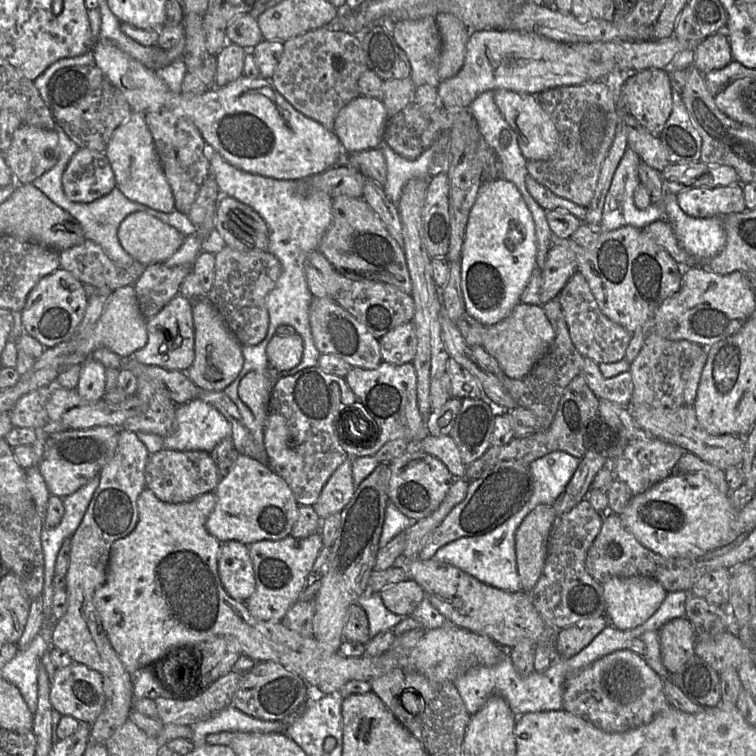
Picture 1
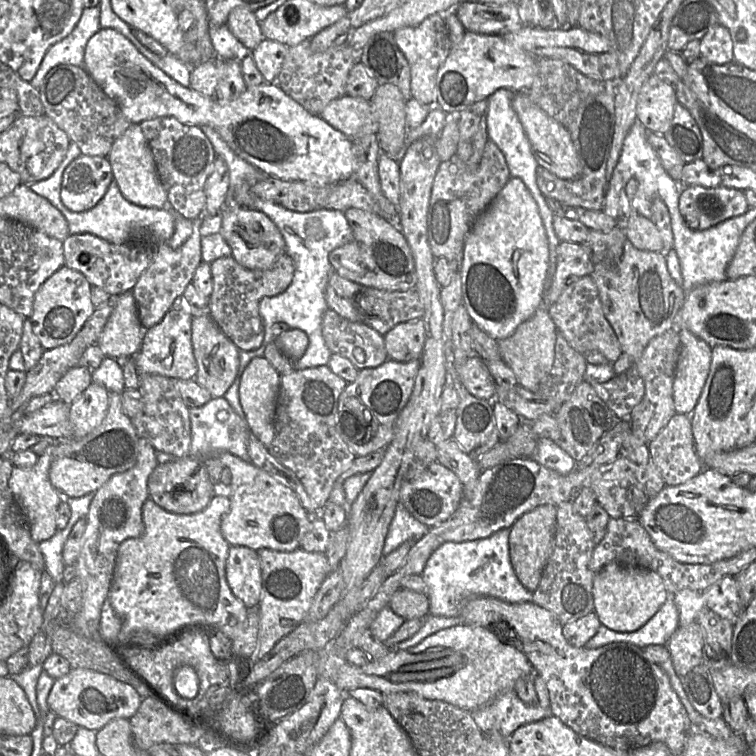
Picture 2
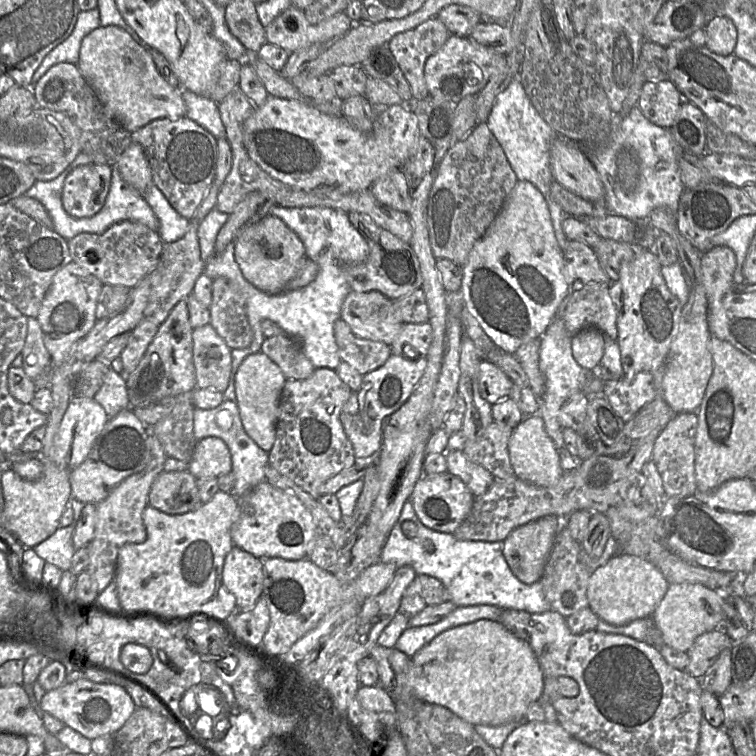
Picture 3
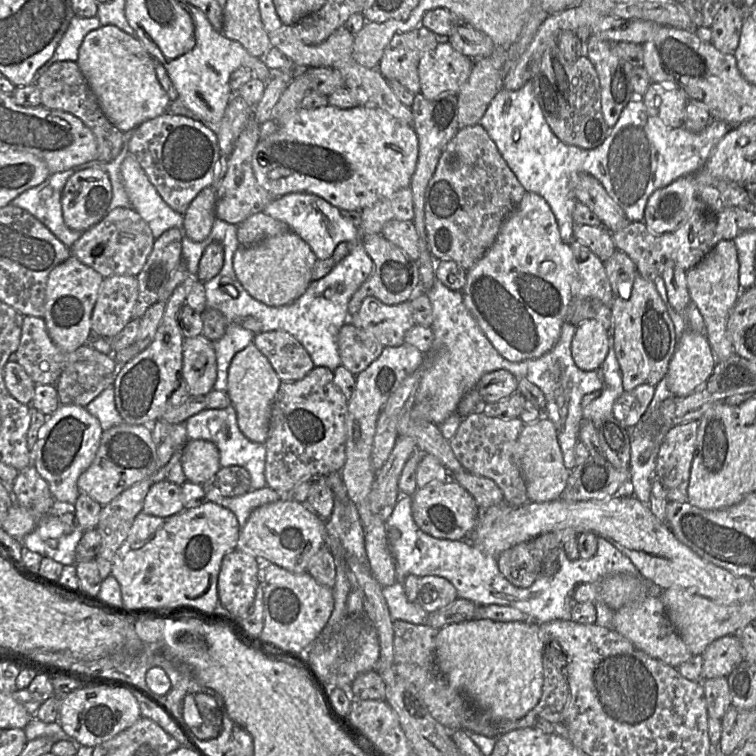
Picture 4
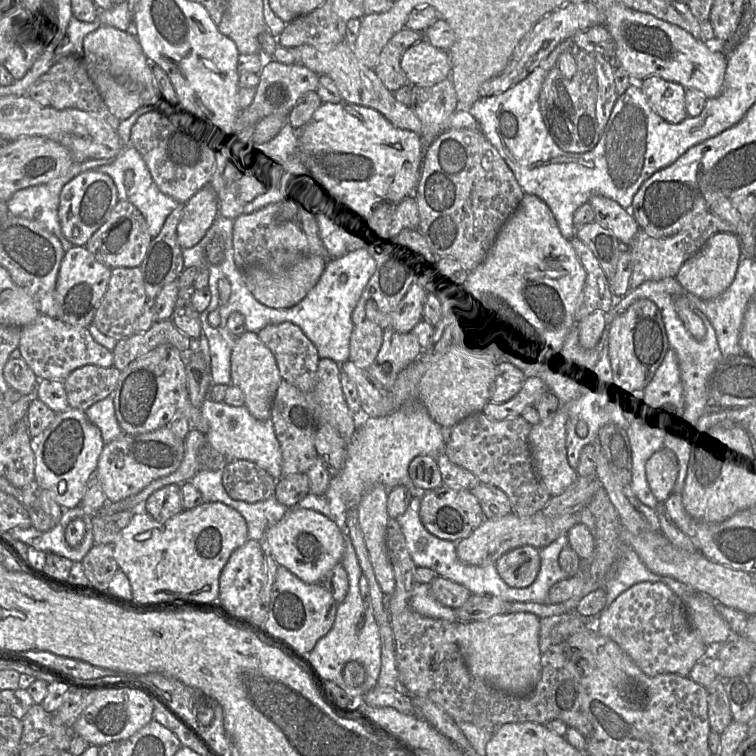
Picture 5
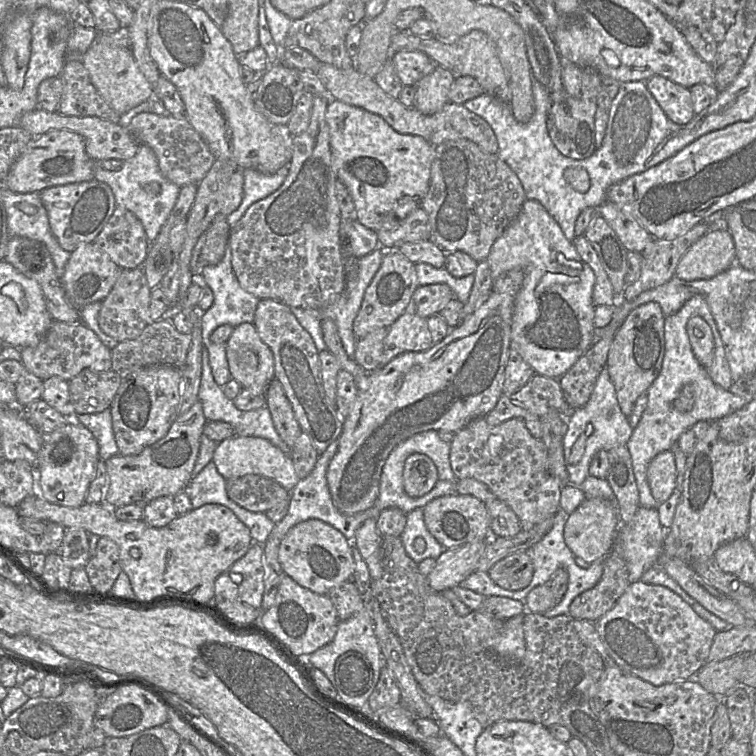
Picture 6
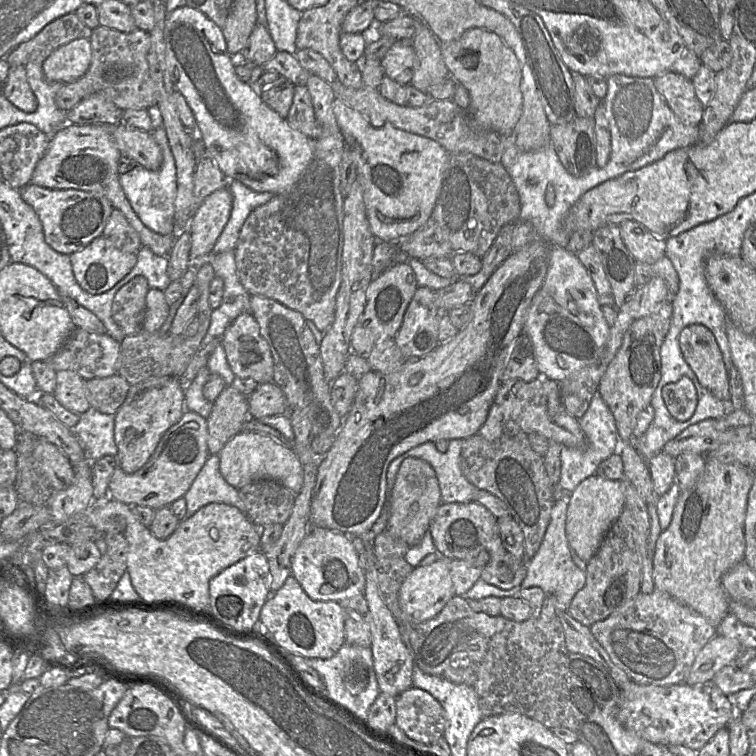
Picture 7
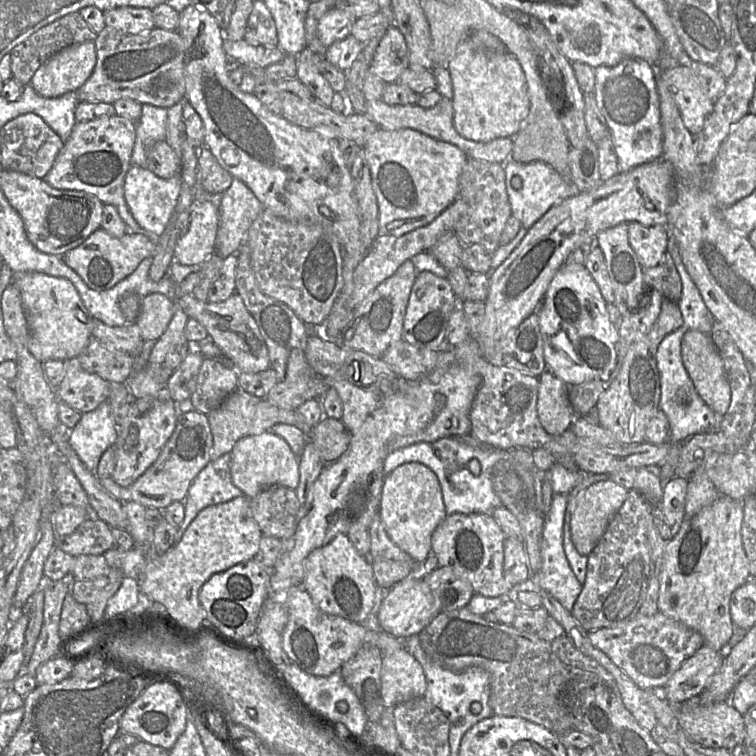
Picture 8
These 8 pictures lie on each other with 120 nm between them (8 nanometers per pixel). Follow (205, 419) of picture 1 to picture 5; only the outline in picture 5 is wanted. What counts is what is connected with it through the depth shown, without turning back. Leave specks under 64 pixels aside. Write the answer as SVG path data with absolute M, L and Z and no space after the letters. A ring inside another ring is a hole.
M205 398L200 408L202 416L208 421L210 430L205 435L206 444L222 455L226 462L247 460L267 471L275 479L281 478L282 457L279 442L275 436L271 419L254 418L245 406L229 406Z

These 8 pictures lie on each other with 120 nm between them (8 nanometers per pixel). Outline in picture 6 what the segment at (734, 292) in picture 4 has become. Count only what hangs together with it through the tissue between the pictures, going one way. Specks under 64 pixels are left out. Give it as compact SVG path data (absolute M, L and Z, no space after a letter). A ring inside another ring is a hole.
M715 227L686 251L675 276L686 281L711 279L735 264L736 249L730 232L725 227Z

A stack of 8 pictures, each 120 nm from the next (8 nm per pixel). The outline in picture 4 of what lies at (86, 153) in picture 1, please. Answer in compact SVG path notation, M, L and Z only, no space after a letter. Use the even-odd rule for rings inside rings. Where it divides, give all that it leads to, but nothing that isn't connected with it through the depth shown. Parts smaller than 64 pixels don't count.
M88 168L73 174L62 191L63 219L72 230L86 231L109 212L111 183L103 169Z

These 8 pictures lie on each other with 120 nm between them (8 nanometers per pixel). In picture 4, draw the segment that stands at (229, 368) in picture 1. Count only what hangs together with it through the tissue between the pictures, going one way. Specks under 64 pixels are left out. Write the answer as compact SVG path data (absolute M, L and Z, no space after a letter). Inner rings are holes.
M202 334L183 342L183 378L192 396L205 396L213 390L217 378L216 354L213 342Z

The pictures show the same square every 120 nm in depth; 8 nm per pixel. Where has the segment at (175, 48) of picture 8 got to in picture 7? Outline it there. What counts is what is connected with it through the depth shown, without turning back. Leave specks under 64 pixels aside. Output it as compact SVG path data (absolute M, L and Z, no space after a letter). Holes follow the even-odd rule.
M100 25L92 30L89 40L92 49L89 69L81 78L64 84L57 92L55 101L60 109L68 111L92 94L103 95L123 111L147 109L158 104L157 86L151 77L147 60L149 32L141 29L121 32Z

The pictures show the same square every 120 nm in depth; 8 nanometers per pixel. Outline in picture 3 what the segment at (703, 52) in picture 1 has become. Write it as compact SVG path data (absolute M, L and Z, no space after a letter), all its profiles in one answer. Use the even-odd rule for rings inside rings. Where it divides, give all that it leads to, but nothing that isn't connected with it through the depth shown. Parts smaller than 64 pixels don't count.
M715 15L705 26L706 47L715 54L728 56L734 53L737 44L737 29L725 15Z

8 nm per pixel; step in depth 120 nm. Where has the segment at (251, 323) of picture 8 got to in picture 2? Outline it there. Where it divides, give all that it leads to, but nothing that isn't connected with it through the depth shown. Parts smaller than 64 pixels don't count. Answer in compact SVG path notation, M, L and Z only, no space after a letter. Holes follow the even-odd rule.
M255 357L246 366L240 379L239 400L250 431L269 447L275 435L277 400L280 389L279 372L264 357Z

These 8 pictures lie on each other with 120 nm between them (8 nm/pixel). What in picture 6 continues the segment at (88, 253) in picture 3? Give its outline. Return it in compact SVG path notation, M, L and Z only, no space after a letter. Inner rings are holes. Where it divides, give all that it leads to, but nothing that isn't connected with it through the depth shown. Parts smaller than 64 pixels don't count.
M116 206L93 242L121 269L141 268L150 243L141 221L129 210Z

